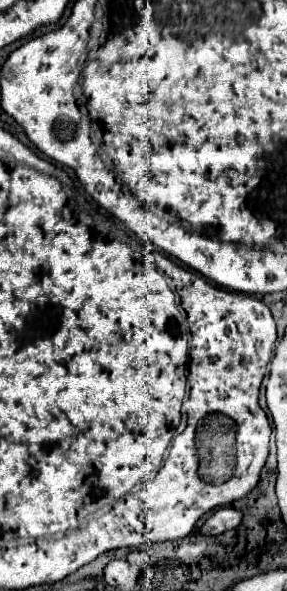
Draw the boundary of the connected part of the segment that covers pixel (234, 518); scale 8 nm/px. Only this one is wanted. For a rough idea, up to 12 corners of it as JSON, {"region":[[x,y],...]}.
{"region":[[234,507],[214,511],[202,525],[202,535],[220,535],[242,523]]}

